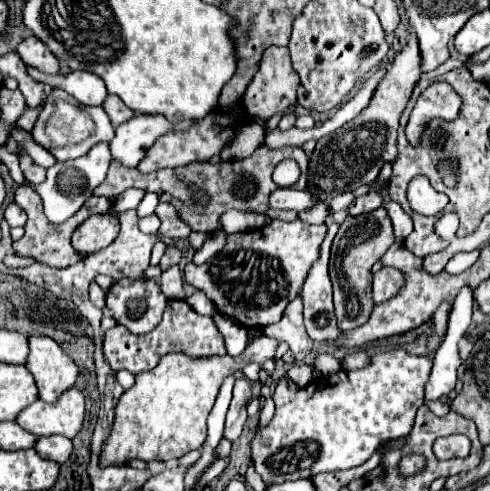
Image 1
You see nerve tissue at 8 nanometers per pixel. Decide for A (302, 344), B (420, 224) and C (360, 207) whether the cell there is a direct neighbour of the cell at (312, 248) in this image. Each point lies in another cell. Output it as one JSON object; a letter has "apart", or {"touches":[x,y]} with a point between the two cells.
{"A":{"touches":[283,313]},"B":"apart","C":"apart"}

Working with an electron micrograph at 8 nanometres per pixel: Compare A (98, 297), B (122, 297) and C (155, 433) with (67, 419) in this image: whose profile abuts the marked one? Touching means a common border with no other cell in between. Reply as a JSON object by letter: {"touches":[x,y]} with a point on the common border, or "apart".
{"A":"apart","B":"apart","C":"apart"}

